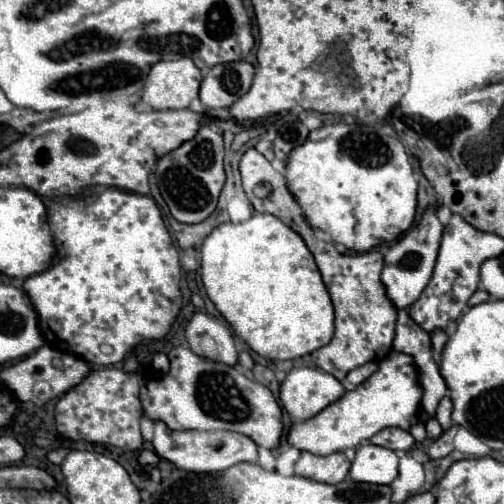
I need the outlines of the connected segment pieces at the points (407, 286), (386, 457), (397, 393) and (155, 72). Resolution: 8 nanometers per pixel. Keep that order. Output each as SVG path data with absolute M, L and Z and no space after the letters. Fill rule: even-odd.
M428 208L422 216L422 220L418 222L418 226L412 226L400 240L396 240L388 254L384 256L384 270L382 270L382 284L386 286L386 296L392 300L392 304L402 310L412 306L418 296L422 294L422 290L426 288L434 264L436 264L436 254L438 254L438 246L440 246L440 234L442 234L442 224L438 222L436 214L432 208ZM428 228L424 238L418 238L420 232Z
M360 446L350 468L354 482L366 484L392 484L398 476L398 456L382 446Z
M390 350L390 354L378 364L378 372L374 372L356 390L346 392L340 400L326 406L318 416L294 424L288 434L290 444L298 450L326 456L332 452L344 452L346 448L356 448L358 442L368 440L386 426L410 430L422 400L422 384L418 374L420 372L412 356Z
M192 60L158 62L150 68L142 100L154 110L188 108L198 98L202 74Z

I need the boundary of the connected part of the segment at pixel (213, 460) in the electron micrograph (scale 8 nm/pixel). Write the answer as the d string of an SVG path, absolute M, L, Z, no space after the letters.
M162 422L154 424L154 440L152 440L156 454L160 458L170 460L182 470L188 472L220 472L240 462L258 462L258 446L244 434L226 432L226 430L212 430L212 432L200 432L200 430L182 430L174 432L168 430Z

